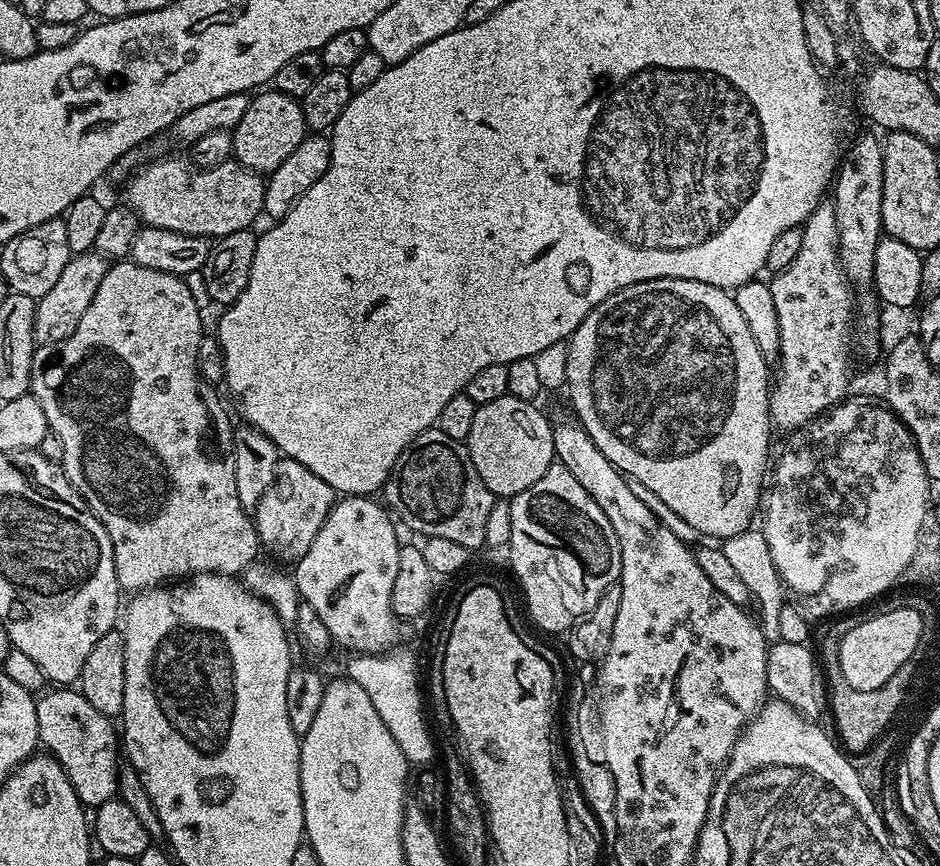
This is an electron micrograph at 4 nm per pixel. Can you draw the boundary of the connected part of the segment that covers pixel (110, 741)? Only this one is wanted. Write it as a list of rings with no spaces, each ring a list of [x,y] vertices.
[[[56,686],[51,690],[53,692],[41,691],[35,697],[40,744],[48,747],[45,748],[47,755],[53,756],[62,766],[70,786],[74,786],[74,794],[78,794],[80,803],[95,810],[102,802],[111,800],[117,795],[116,782],[120,777],[122,767],[122,752],[118,747],[117,725],[115,728],[112,725],[115,723],[109,717],[98,714],[98,710],[94,710],[94,706],[90,706],[90,702],[86,702],[86,698],[79,690],[73,690],[68,686]]]

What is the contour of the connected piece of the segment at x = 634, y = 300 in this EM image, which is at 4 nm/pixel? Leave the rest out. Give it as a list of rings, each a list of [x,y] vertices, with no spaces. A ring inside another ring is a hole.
[[[662,278],[661,280],[647,280],[646,282],[638,282],[626,286],[622,290],[618,290],[614,294],[610,294],[610,298],[606,298],[597,306],[589,316],[578,325],[568,337],[566,341],[568,345],[568,357],[566,358],[566,393],[572,399],[572,408],[575,419],[579,420],[580,425],[586,430],[586,434],[590,434],[590,438],[594,438],[594,446],[598,446],[598,450],[602,450],[602,454],[606,454],[606,458],[610,458],[610,462],[616,469],[624,473],[629,481],[637,480],[642,482],[642,486],[646,486],[646,490],[650,490],[654,494],[658,494],[658,498],[662,498],[662,502],[666,502],[666,506],[670,506],[670,510],[674,510],[674,514],[679,514],[683,520],[690,526],[694,526],[694,530],[700,532],[701,537],[717,536],[720,542],[729,540],[734,534],[742,534],[747,528],[753,527],[754,520],[752,515],[757,515],[758,509],[762,504],[762,493],[766,488],[766,473],[770,468],[770,456],[768,460],[768,447],[772,444],[772,432],[774,433],[774,425],[772,423],[772,415],[770,414],[770,406],[768,398],[770,395],[770,366],[762,358],[762,350],[758,350],[758,342],[754,342],[754,337],[750,334],[750,326],[746,326],[746,318],[742,318],[742,310],[738,310],[735,299],[725,289],[715,288],[706,282],[698,282],[697,280],[683,280],[682,278]]]

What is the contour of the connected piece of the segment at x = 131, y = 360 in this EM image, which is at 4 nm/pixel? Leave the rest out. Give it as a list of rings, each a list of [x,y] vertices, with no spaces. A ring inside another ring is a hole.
[[[121,258],[111,265],[106,274],[106,278],[102,278],[102,282],[98,285],[98,291],[94,293],[94,302],[90,302],[89,308],[78,321],[78,326],[74,327],[74,332],[68,338],[58,344],[42,344],[32,353],[32,383],[30,385],[30,393],[38,400],[42,411],[46,416],[50,431],[58,436],[59,441],[63,445],[62,458],[59,463],[64,469],[66,478],[80,492],[80,497],[88,503],[88,509],[98,517],[102,522],[102,526],[106,526],[106,534],[110,534],[110,542],[114,550],[114,570],[116,577],[120,583],[121,589],[125,593],[135,594],[143,592],[146,588],[154,588],[157,586],[167,585],[169,582],[179,581],[181,578],[191,578],[193,576],[201,576],[207,572],[219,572],[221,576],[235,577],[237,574],[243,573],[245,568],[249,568],[257,559],[256,551],[260,552],[262,545],[256,532],[256,525],[253,517],[250,515],[249,509],[242,506],[242,502],[238,502],[238,482],[234,478],[234,424],[228,421],[228,412],[224,409],[224,404],[220,401],[220,396],[216,393],[217,389],[212,386],[206,386],[204,380],[200,377],[200,365],[198,357],[200,354],[200,337],[202,329],[200,329],[200,308],[196,305],[196,296],[188,289],[189,281],[183,276],[175,276],[175,274],[166,274],[162,270],[150,270],[150,266],[138,266],[130,258]]]

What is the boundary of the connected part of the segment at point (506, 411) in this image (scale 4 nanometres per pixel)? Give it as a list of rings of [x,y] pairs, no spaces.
[[[510,395],[494,398],[494,402],[486,402],[477,407],[466,443],[470,462],[474,462],[478,478],[482,478],[482,482],[492,491],[493,497],[511,498],[522,494],[522,490],[530,490],[530,486],[534,486],[534,482],[538,482],[538,478],[542,478],[542,474],[546,474],[546,470],[550,470],[556,460],[549,417],[544,417],[536,407],[535,403]]]

